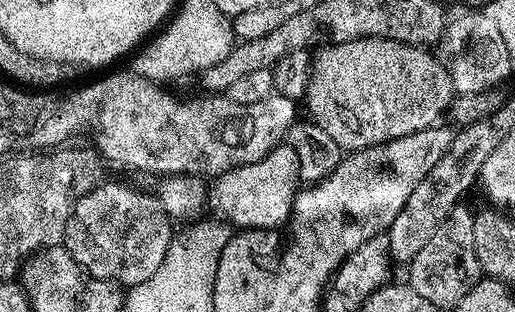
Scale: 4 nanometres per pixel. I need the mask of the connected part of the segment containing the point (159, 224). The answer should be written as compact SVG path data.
M97 184L85 197L78 199L68 220L62 244L89 277L115 281L121 287L131 287L142 283L142 279L150 279L150 275L158 271L158 263L162 263L166 247L170 247L172 242L174 225L155 196L138 193L126 185L104 184Z

